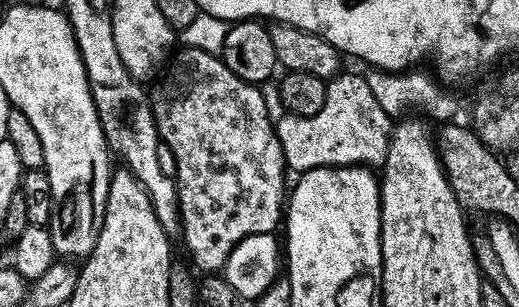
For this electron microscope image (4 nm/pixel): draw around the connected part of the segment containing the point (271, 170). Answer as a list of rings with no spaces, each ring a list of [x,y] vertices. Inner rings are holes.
[[[189,46],[181,49],[183,52],[175,51],[172,59],[169,61],[168,67],[161,73],[158,85],[153,89],[149,89],[148,95],[150,105],[152,106],[152,114],[154,115],[154,125],[158,131],[158,139],[163,145],[170,147],[170,152],[174,155],[174,168],[176,173],[176,183],[178,185],[178,218],[180,221],[180,240],[186,243],[186,252],[190,255],[189,263],[193,265],[199,273],[202,274],[218,274],[223,271],[228,262],[228,256],[232,254],[232,250],[244,238],[248,238],[252,234],[264,234],[265,232],[273,233],[274,227],[279,227],[280,221],[284,216],[284,201],[288,196],[288,180],[286,184],[286,176],[288,177],[288,169],[286,159],[282,153],[282,147],[278,141],[278,130],[275,121],[271,120],[266,103],[262,97],[262,88],[244,82],[238,76],[232,74],[228,70],[228,66],[222,60],[221,55],[213,52],[205,52],[199,48],[191,48]]]

